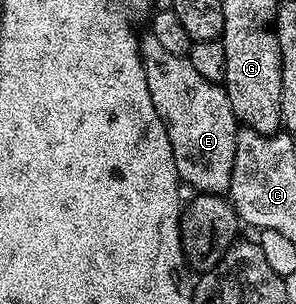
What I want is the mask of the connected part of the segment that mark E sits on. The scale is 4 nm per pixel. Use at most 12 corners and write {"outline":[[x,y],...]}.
{"outline":[[141,33],[179,181],[229,193],[240,125],[225,87]]}

